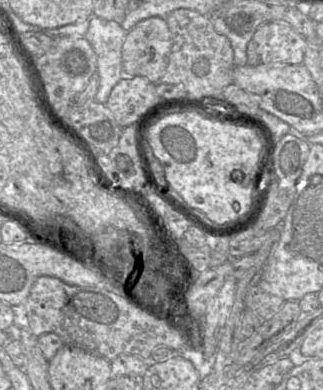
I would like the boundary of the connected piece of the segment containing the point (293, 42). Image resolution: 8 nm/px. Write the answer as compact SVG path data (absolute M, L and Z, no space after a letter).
M288 23L262 24L248 44L248 65L302 64L306 48L305 39Z

